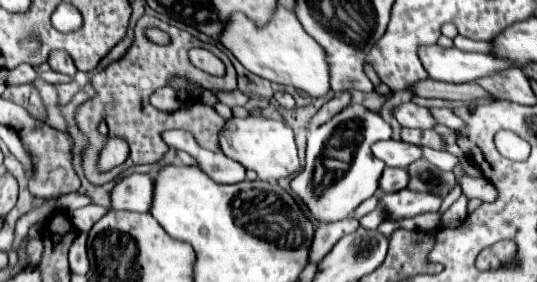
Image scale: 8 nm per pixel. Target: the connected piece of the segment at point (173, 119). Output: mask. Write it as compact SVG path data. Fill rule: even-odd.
M152 20L152 22L138 22L136 24L138 30L136 30L136 38L134 38L134 44L130 46L128 54L122 56L118 62L110 64L110 68L104 68L102 74L98 76L104 76L104 80L96 82L96 78L92 80L92 86L96 88L96 96L92 100L88 100L86 104L82 104L78 108L78 114L76 114L76 120L78 120L78 126L86 132L88 140L90 140L90 146L84 154L84 172L86 172L86 178L92 182L92 184L104 184L104 182L110 182L114 180L120 172L124 172L126 168L130 166L136 166L136 164L152 164L156 160L160 160L168 146L164 146L164 140L160 138L160 132L162 130L170 130L170 128L186 128L186 130L202 130L202 132L218 132L222 126L224 126L224 118L220 118L212 108L206 108L206 106L194 106L194 108L188 108L188 110L180 110L180 112L160 112L156 110L154 106L150 106L148 98L154 90L162 88L162 86L168 86L168 80L172 76L182 76L182 78L188 78L196 84L202 84L204 88L210 88L210 90L234 90L236 88L236 70L232 66L232 62L228 60L228 56L216 48L214 44L206 44L198 38L194 38L190 32L184 32L176 26L170 26L162 20ZM146 26L156 26L156 28L162 28L164 32L168 32L172 36L172 44L168 46L156 46L152 42L148 42L144 38L144 28ZM190 48L206 48L210 52L214 52L226 66L226 74L222 78L216 78L216 76L210 76L206 72L202 72L200 68L196 68L190 58L188 58L188 50ZM100 120L106 120L108 124L108 134L110 138L122 138L128 142L128 148L130 148L130 154L126 158L124 164L108 170L108 172L100 172L98 170L98 156L100 156L100 150L104 148L104 144L108 142L108 136L102 136L98 134L98 124Z

